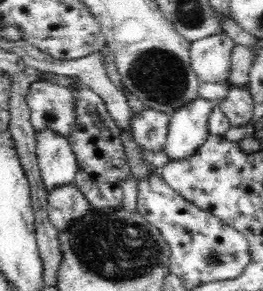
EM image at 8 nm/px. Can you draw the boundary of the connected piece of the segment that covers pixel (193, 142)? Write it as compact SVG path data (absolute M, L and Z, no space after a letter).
M193 98L191 102L170 113L170 123L164 151L169 160L185 160L193 156L209 136L208 114L213 104L206 98Z

